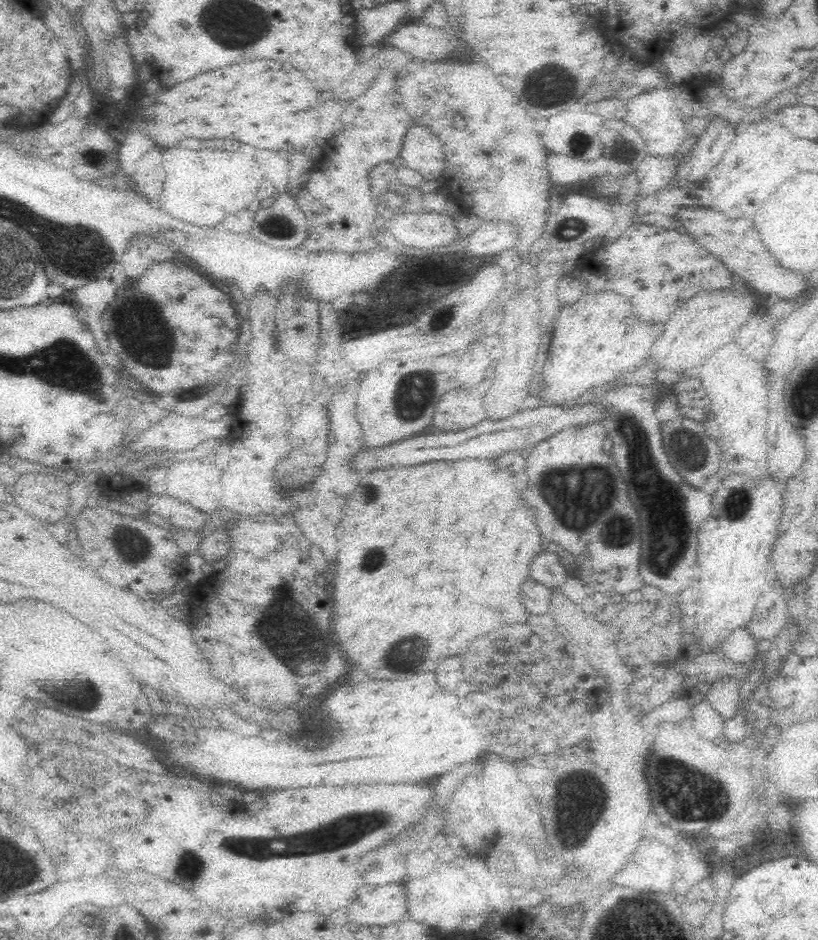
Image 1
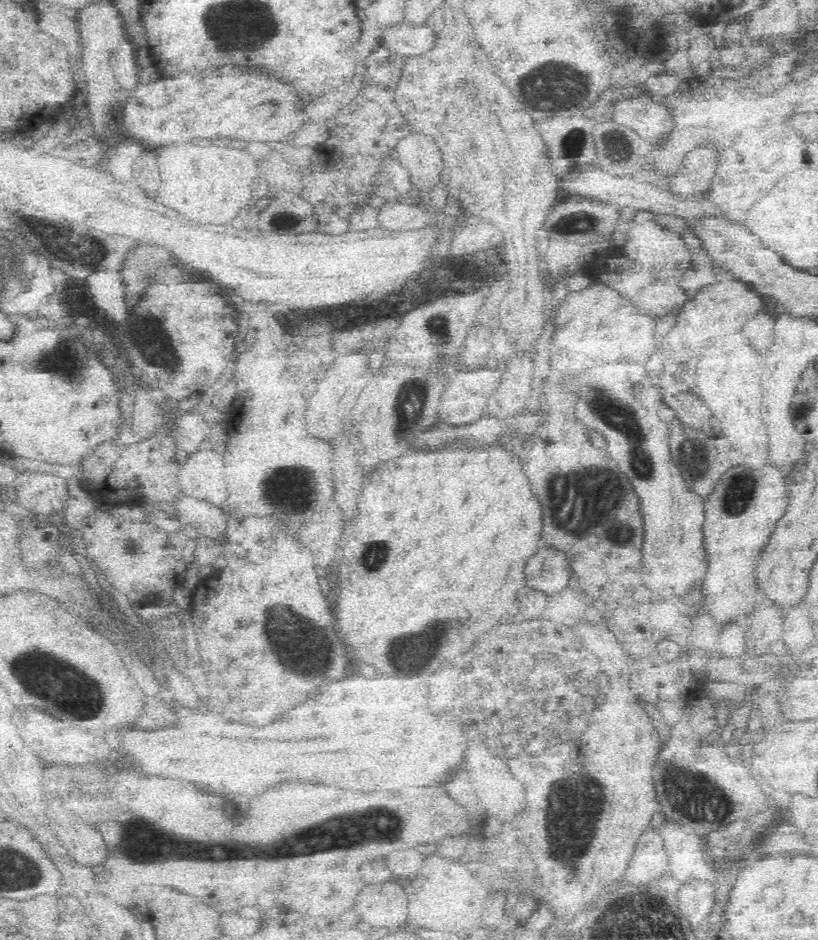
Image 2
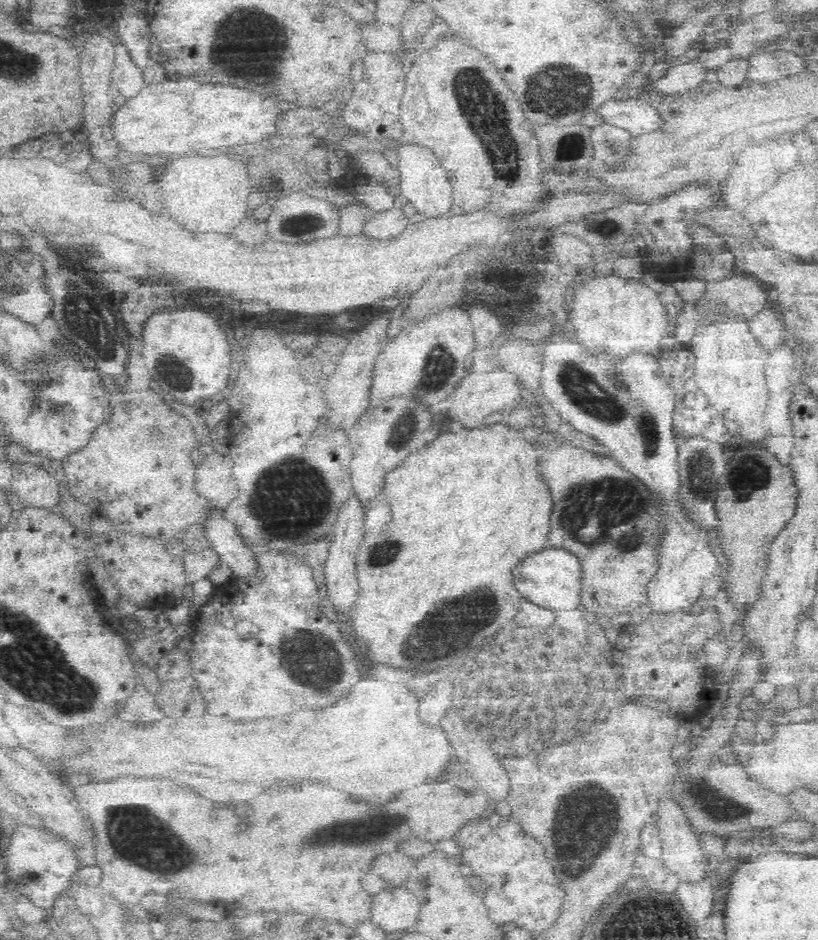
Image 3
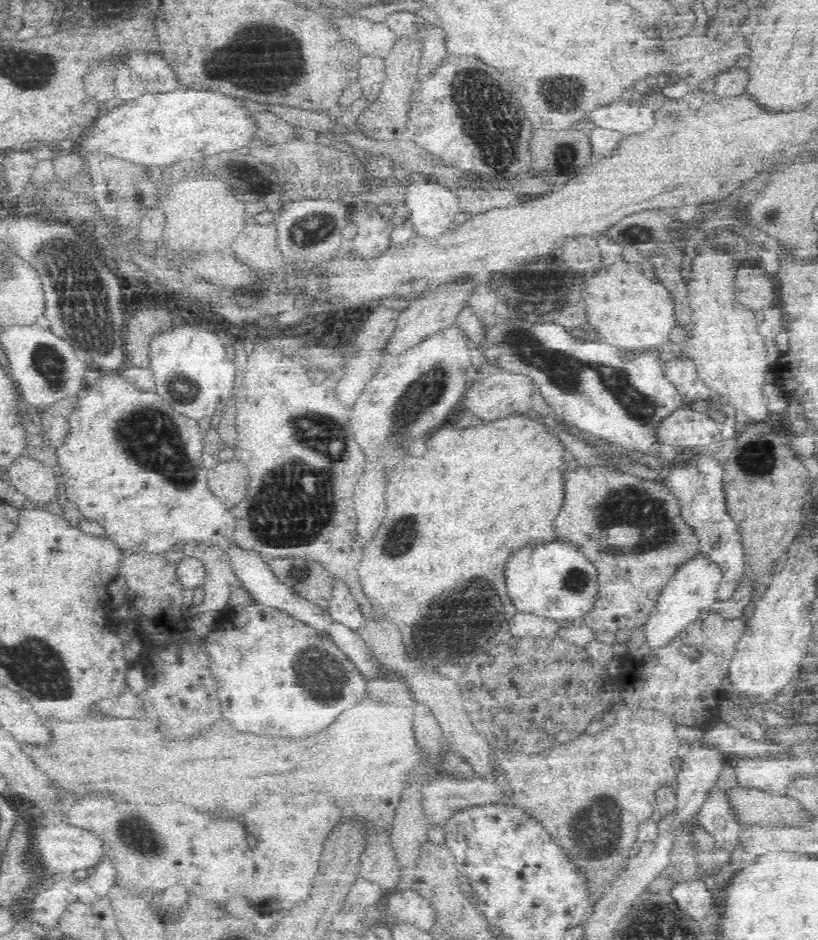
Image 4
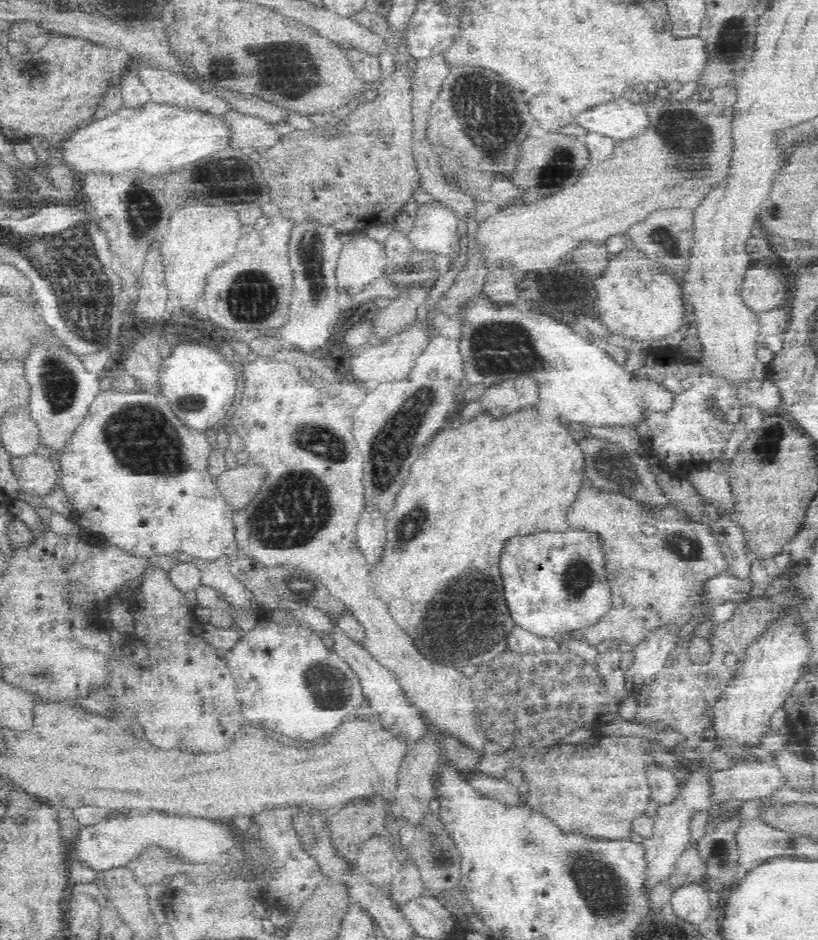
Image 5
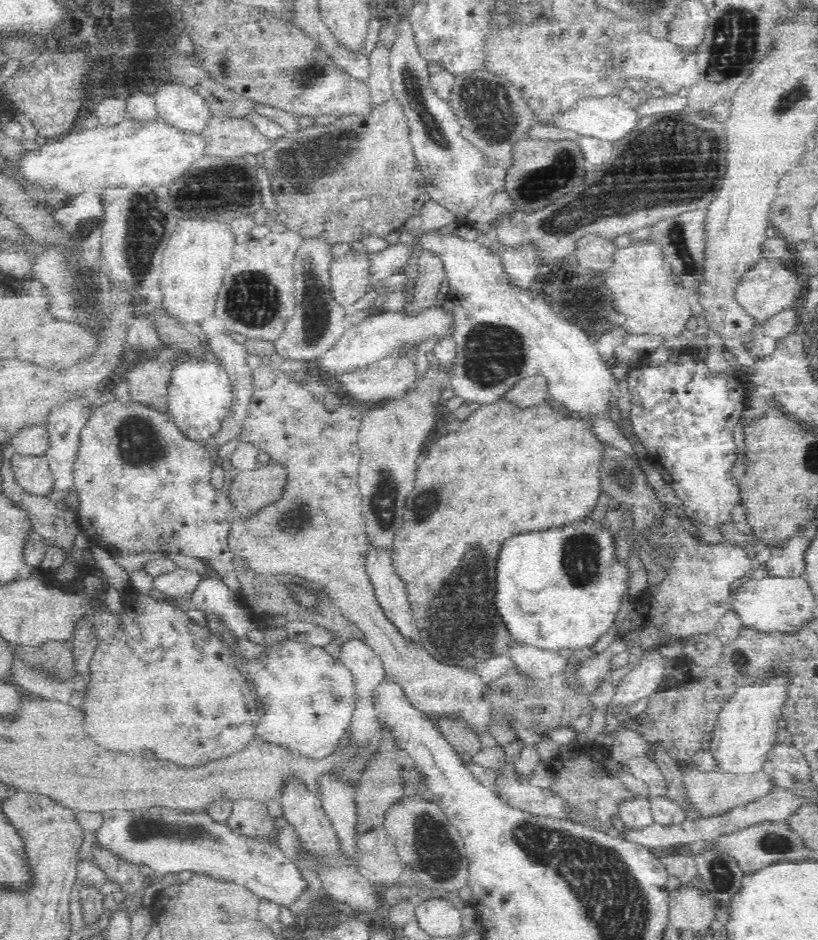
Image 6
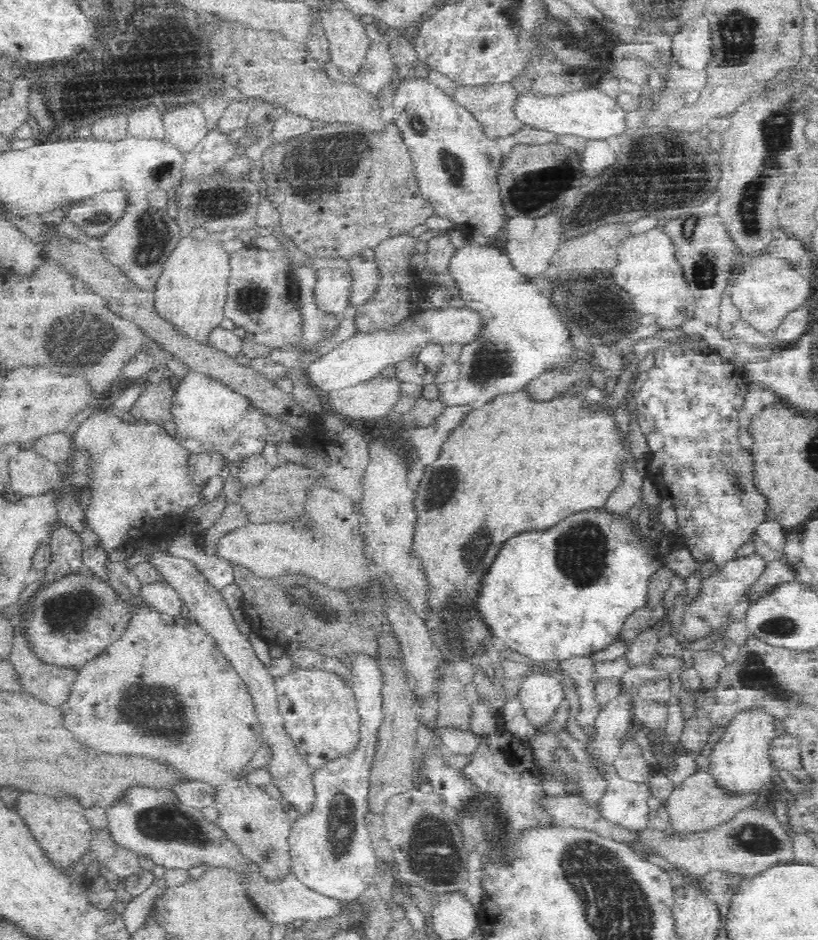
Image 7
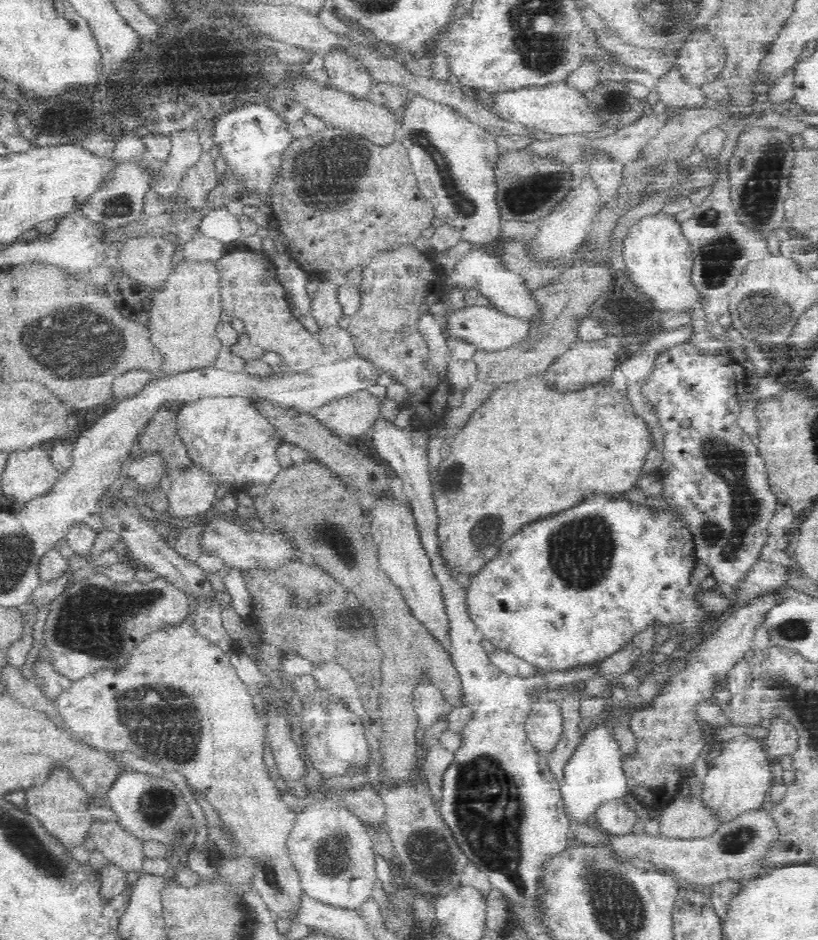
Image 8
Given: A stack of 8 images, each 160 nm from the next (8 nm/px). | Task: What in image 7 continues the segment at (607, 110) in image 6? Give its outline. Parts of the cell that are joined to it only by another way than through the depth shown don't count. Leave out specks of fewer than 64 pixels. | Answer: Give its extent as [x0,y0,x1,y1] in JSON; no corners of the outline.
[518,89,628,140]

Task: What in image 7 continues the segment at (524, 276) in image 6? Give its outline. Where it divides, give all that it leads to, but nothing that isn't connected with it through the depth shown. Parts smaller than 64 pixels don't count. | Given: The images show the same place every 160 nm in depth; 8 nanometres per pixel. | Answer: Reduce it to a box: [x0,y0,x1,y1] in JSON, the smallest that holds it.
[506,216,561,280]

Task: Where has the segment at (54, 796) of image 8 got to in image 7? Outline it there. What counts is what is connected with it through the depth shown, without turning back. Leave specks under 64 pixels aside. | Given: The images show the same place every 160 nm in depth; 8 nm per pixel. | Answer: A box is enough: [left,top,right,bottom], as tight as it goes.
[16,794,92,872]

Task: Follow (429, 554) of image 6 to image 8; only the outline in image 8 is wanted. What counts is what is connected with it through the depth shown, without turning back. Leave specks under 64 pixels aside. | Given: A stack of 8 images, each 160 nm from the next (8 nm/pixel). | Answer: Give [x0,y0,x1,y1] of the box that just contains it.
[431,378,651,579]

